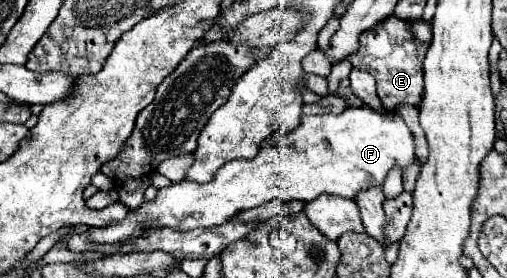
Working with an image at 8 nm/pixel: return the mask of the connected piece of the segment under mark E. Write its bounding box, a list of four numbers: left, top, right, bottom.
[348,16,428,110]

